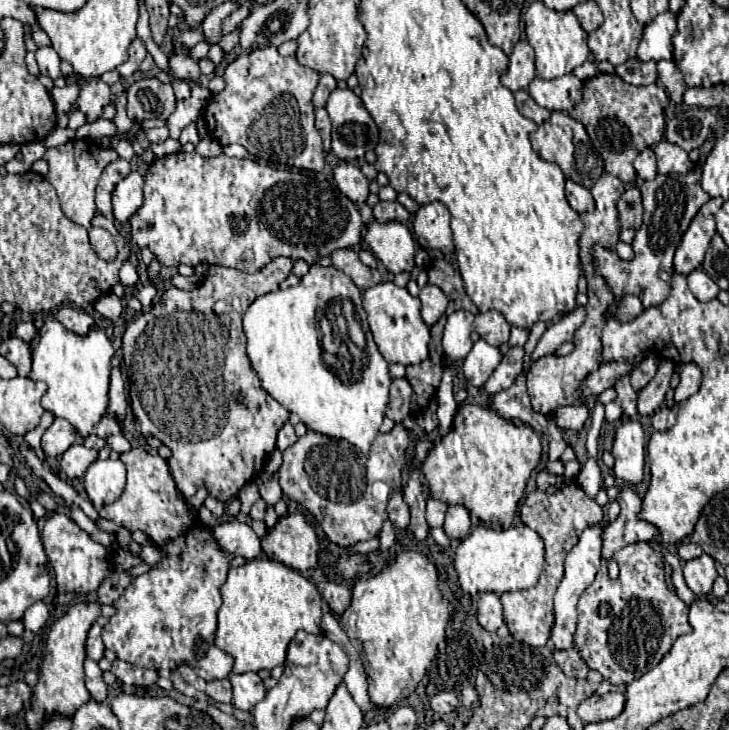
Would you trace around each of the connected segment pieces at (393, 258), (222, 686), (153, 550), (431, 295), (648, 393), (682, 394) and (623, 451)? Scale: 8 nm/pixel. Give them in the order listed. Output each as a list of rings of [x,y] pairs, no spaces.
[[[371,221],[367,225],[365,243],[373,251],[373,255],[391,271],[411,271],[415,267],[413,255],[415,255],[415,241],[411,231],[399,223],[399,221]]]
[[[229,679],[209,681],[207,687],[205,687],[205,693],[217,703],[231,703],[231,683],[229,683]]]
[[[142,545],[140,558],[149,564],[155,564],[161,560],[161,550],[157,546]]]
[[[425,285],[419,293],[421,317],[431,327],[447,309],[447,295],[437,285]]]
[[[659,359],[659,369],[655,377],[649,381],[647,387],[639,391],[639,399],[637,399],[639,415],[651,415],[661,407],[661,403],[665,401],[665,393],[669,389],[671,375],[673,375],[673,361]]]
[[[681,363],[679,365],[679,377],[681,383],[675,389],[675,401],[683,401],[691,395],[695,395],[701,387],[701,369],[695,363]]]
[[[617,403],[605,405],[605,419],[615,423],[615,477],[623,479],[629,485],[635,485],[643,479],[645,467],[645,433],[637,419],[629,419],[623,415],[623,409]]]

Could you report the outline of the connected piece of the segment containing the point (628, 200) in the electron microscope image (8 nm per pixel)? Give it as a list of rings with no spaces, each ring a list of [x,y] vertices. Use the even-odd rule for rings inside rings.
[[[629,187],[621,199],[617,201],[617,209],[619,209],[619,221],[621,227],[631,227],[631,229],[639,229],[641,225],[641,215],[643,215],[643,205],[641,205],[641,191],[639,187]]]

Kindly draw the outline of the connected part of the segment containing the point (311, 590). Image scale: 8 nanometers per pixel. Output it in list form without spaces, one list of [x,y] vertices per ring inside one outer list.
[[[257,557],[229,571],[221,587],[223,605],[219,609],[219,627],[215,645],[235,657],[233,673],[273,669],[285,663],[287,645],[299,629],[321,633],[321,595],[317,587],[299,571],[279,561]]]

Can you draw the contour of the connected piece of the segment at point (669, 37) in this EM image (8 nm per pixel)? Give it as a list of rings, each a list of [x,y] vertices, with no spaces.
[[[671,11],[653,17],[643,31],[643,39],[637,49],[641,61],[673,59],[673,35],[677,31],[677,15]]]

